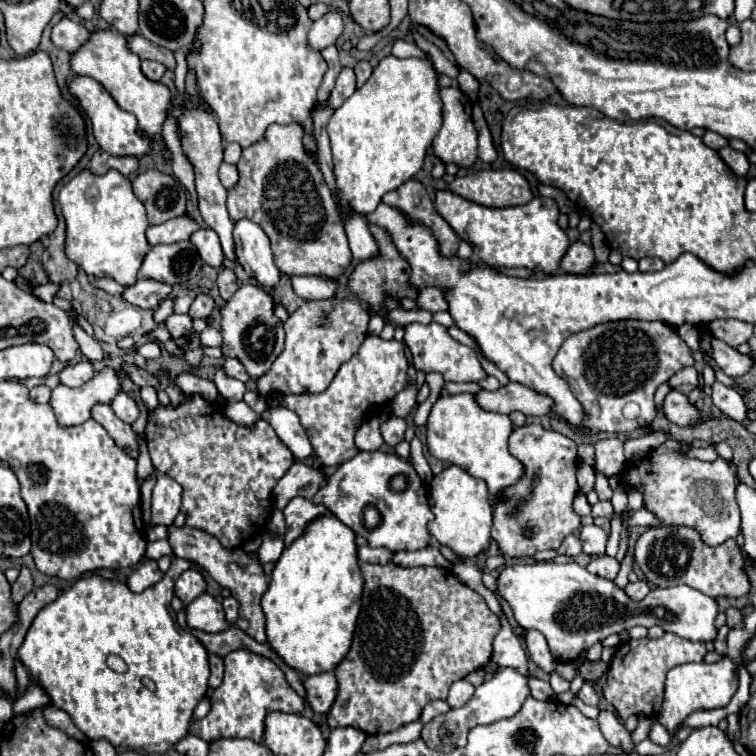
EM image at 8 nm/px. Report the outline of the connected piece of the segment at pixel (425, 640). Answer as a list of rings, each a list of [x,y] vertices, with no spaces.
[[[389,562],[385,566],[361,564],[361,574],[365,578],[363,606],[351,648],[335,668],[339,692],[327,712],[327,724],[329,728],[353,726],[365,734],[381,734],[419,720],[429,702],[447,700],[451,682],[485,668],[491,660],[493,638],[499,632],[499,618],[489,610],[481,594],[465,586],[445,568],[403,568]]]

